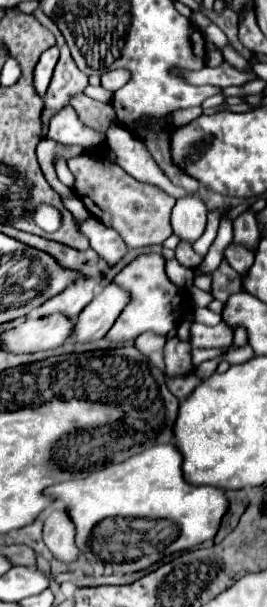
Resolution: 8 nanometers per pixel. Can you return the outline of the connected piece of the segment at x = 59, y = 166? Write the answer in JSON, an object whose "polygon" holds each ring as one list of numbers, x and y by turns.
{"polygon":[[59,158,55,162,56,173,59,180,68,187,71,187,74,183,74,176,67,168,67,163,65,160]]}

